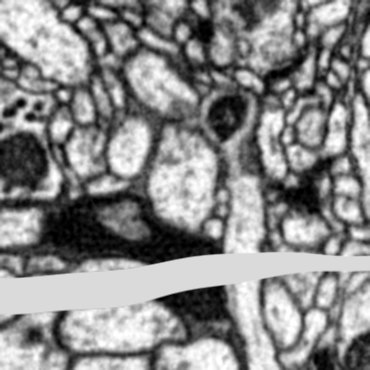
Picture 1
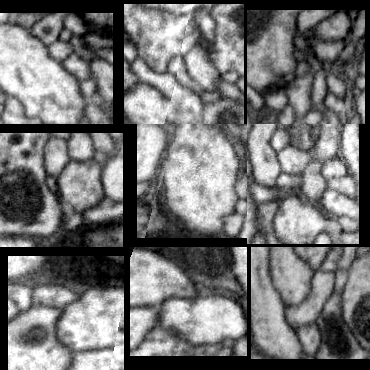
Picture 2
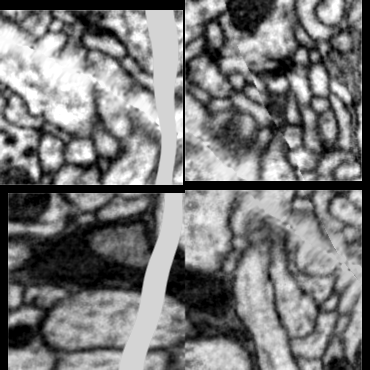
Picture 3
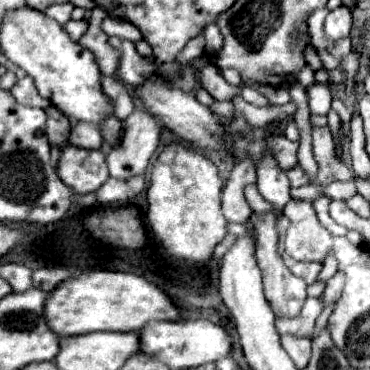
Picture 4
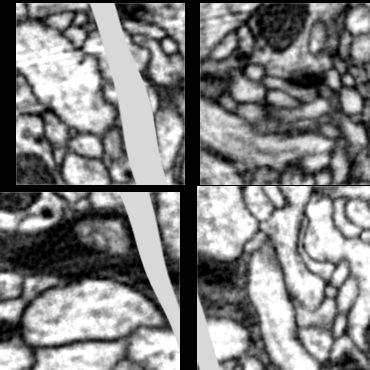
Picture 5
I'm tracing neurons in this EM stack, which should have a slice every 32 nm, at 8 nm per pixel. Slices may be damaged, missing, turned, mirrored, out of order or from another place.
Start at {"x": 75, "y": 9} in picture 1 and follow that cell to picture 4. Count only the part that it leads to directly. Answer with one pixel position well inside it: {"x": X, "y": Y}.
{"x": 76, "y": 29}

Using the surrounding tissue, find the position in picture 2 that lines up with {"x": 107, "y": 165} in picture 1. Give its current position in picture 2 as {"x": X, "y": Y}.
{"x": 103, "y": 192}

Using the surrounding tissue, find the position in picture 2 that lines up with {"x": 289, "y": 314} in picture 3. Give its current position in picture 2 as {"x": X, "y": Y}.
{"x": 283, "y": 276}

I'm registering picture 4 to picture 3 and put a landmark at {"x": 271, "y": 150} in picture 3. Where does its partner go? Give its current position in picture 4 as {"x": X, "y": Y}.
{"x": 263, "y": 149}

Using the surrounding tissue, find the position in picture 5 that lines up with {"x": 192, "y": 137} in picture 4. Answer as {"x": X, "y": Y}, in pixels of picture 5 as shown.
{"x": 210, "y": 138}

